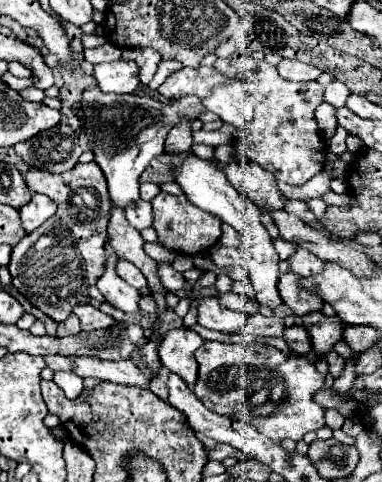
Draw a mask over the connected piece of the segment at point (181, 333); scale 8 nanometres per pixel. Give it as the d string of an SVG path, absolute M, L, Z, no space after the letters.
M172 329L162 337L158 347L158 357L168 371L180 375L186 383L194 387L198 375L194 351L202 343L204 339L192 329Z

